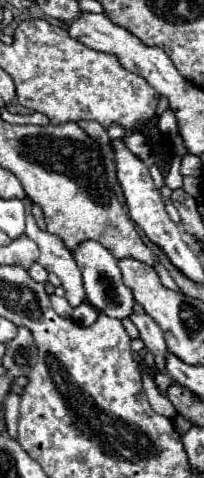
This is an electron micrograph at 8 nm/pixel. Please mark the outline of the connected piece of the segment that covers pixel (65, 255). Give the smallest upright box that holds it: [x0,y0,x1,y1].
[24,198,86,306]

